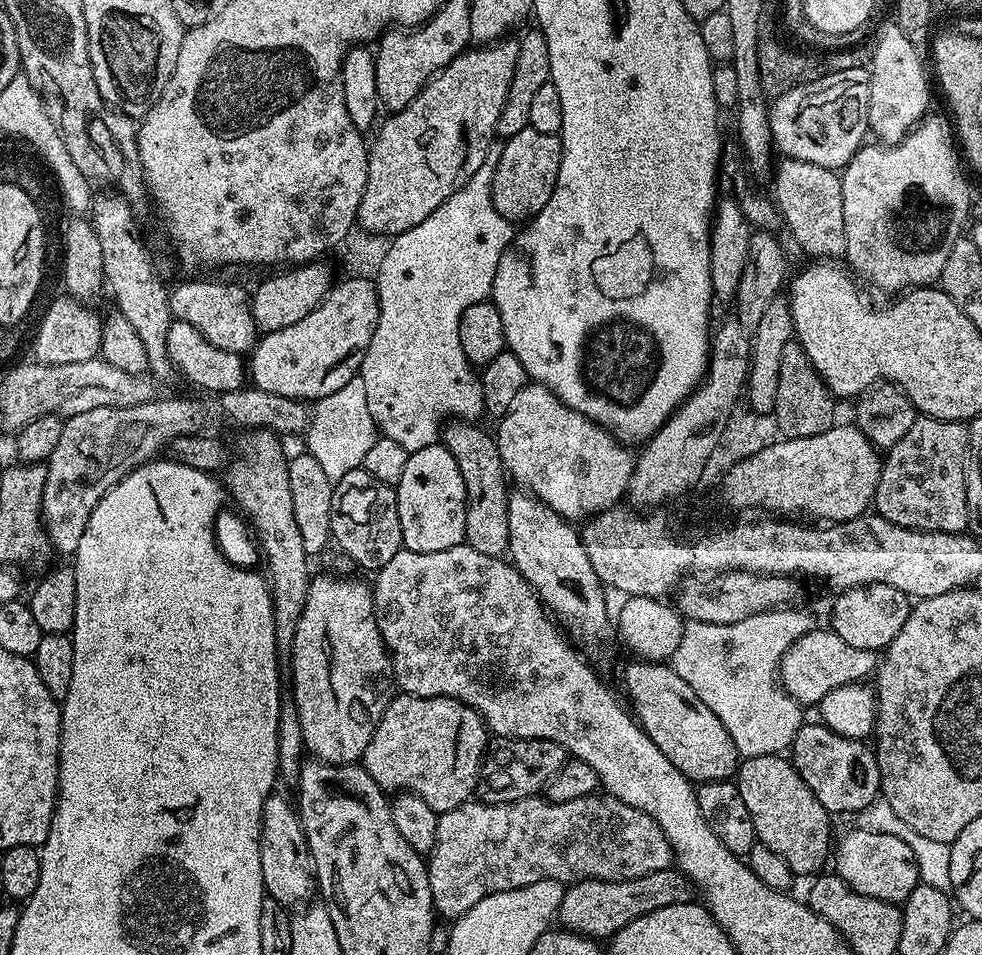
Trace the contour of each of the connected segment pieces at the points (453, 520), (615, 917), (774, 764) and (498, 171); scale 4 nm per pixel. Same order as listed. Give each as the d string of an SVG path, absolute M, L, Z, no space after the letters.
M437 442L411 453L395 490L405 549L434 552L465 543L466 490L458 462L454 462L450 450L446 450L443 443Z
M675 867L654 870L654 874L629 880L577 880L565 887L558 920L564 923L561 925L567 931L579 932L581 936L611 938L618 930L634 922L634 918L642 918L666 906L691 904L697 896L695 884Z
M780 754L747 757L739 765L734 783L746 801L750 818L754 818L757 841L770 846L778 858L787 862L793 877L811 877L823 869L820 867L827 860L829 863L830 849L834 844L833 817L822 806L822 802L814 798L814 790L802 782L802 774L798 774L791 759Z
M527 127L507 137L492 179L492 201L498 214L509 222L527 222L537 216L542 206L550 202L550 194L554 194L561 155L559 135L542 134L542 130Z

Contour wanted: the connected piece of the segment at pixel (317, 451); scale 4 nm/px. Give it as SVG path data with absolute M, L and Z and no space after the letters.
M358 374L353 380L346 382L346 386L334 390L334 394L326 394L311 405L310 419L306 429L306 437L308 436L306 450L318 461L318 466L322 466L326 478L335 482L341 480L346 474L350 474L350 470L363 465L366 454L370 450L370 446L374 446L377 435L378 429L370 414L370 406L366 402L366 389L364 389L364 383Z

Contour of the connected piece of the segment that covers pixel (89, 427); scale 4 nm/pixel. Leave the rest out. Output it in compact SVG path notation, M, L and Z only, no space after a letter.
M152 400L125 408L102 406L65 419L62 438L46 462L46 486L42 490L40 514L50 544L52 540L58 551L75 554L94 506L119 480L164 451L154 435Z

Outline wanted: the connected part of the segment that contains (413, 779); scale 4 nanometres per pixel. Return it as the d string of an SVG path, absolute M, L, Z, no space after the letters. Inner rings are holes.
M396 694L393 695L392 701L386 706L386 710L382 714L382 718L366 746L362 757L362 767L370 774L370 778L374 778L377 786L384 789L385 793L412 792L415 796L420 796L422 802L426 802L426 806L430 806L436 813L449 812L458 806L469 803L473 799L476 783L480 777L480 765L484 763L485 755L490 748L488 739L490 739L488 725L485 724L483 718L473 708L466 706L461 700L453 700L450 696L409 696L407 694Z

